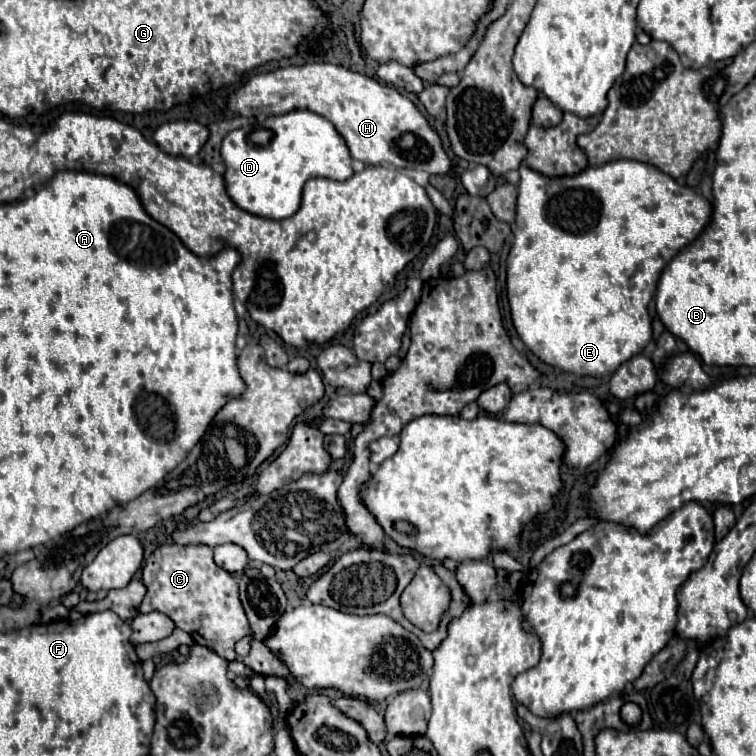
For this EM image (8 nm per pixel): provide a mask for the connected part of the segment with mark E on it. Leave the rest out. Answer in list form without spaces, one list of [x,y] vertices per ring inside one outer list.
[[[617,159],[603,165],[591,165],[581,173],[575,173],[573,177],[545,177],[543,173],[537,173],[529,169],[527,165],[519,167],[521,181],[519,181],[519,197],[517,197],[517,231],[511,245],[511,253],[507,257],[507,299],[511,305],[511,317],[513,325],[521,337],[521,341],[545,363],[559,367],[569,373],[577,375],[609,375],[615,373],[621,363],[631,359],[633,355],[641,353],[647,343],[651,341],[651,317],[649,317],[649,301],[655,293],[657,279],[663,271],[663,267],[691,241],[695,241],[709,223],[709,217],[713,213],[711,203],[697,193],[695,189],[687,185],[679,185],[673,177],[659,171],[657,167],[641,161],[631,159]]]

